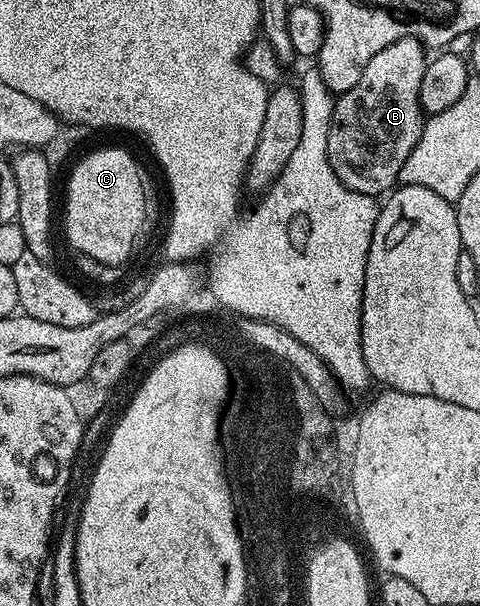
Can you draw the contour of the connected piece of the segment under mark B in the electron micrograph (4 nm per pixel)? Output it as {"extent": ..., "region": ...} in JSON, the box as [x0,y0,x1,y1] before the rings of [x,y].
{"extent":[327,37,428,198],"region":[[[415,37],[397,39],[369,59],[361,79],[349,91],[335,97],[327,158],[333,175],[347,189],[378,198],[379,193],[386,194],[400,184],[401,167],[423,134],[421,77],[428,62],[424,45]]]}

